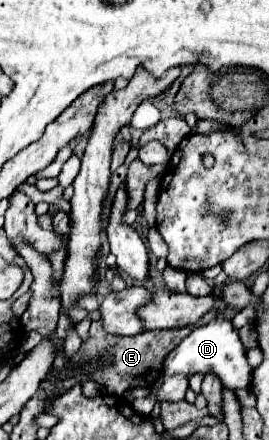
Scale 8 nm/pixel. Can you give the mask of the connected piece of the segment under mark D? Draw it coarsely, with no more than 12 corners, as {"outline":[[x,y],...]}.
{"outline":[[229,319],[197,327],[163,361],[163,377],[215,373],[247,389],[253,369]]}

